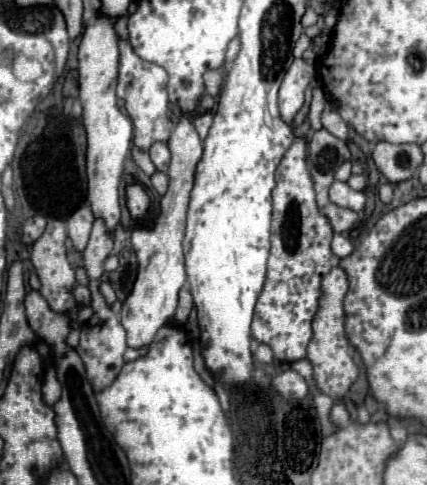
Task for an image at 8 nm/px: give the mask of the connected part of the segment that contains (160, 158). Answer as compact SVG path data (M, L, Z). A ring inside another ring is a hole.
M155 143L155 145L149 149L149 155L151 155L151 161L155 163L157 171L167 173L169 161L171 161L171 153L169 153L167 145L165 145L165 143Z

